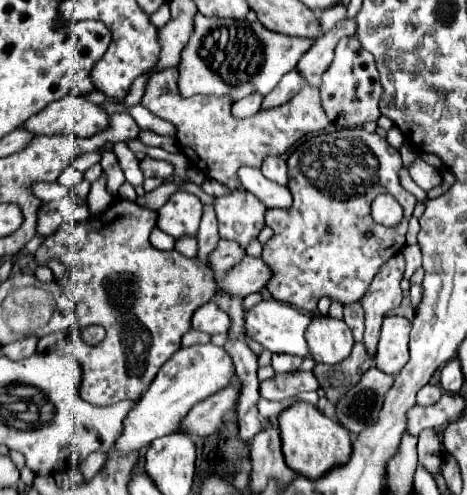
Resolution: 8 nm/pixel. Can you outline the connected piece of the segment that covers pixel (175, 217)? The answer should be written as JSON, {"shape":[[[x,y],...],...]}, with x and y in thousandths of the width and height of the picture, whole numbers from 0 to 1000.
{"shape":[[[377,384],[360,400],[360,408],[338,424],[338,461],[364,473],[368,481],[420,473],[428,436],[433,436],[428,400],[398,384]]]}

